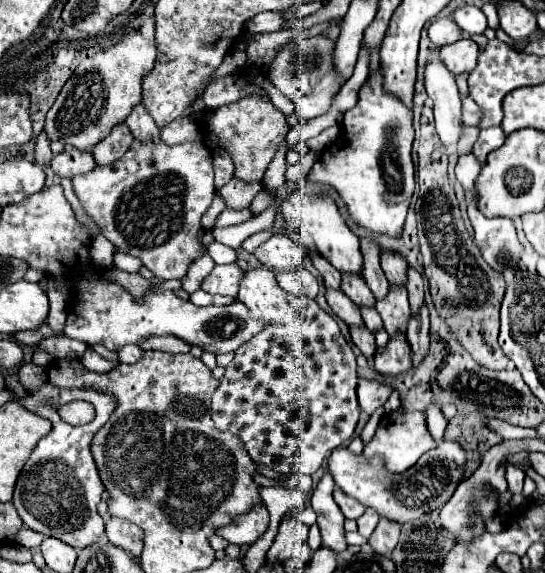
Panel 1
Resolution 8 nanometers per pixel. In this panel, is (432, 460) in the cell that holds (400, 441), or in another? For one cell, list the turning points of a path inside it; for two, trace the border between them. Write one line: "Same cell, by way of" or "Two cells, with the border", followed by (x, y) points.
Two cells, with the border (363, 454), (366, 458), (380, 456), (387, 471), (399, 474), (413, 467), (421, 458), (421, 455), (434, 449), (438, 442)

